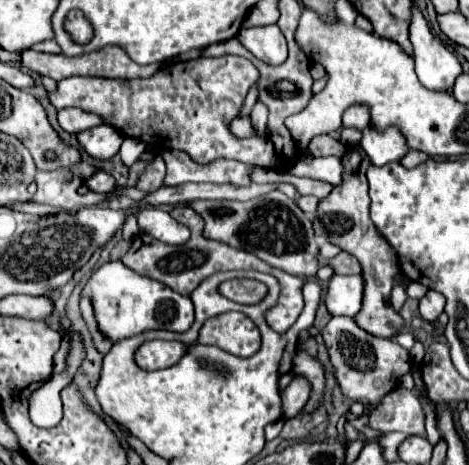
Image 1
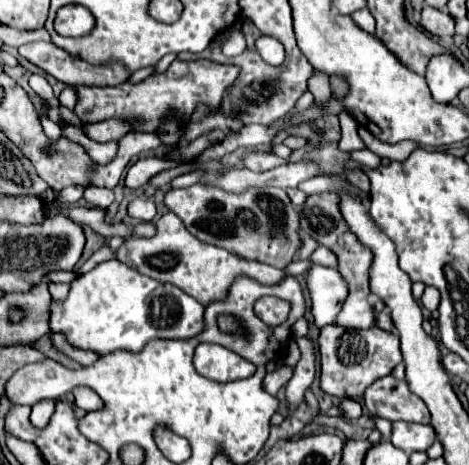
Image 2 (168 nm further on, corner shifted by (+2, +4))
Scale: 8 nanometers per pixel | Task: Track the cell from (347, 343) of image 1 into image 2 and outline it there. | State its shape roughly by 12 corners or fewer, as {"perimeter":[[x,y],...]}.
{"perimeter":[[325,326],[321,390],[359,398],[401,362],[397,334]]}

